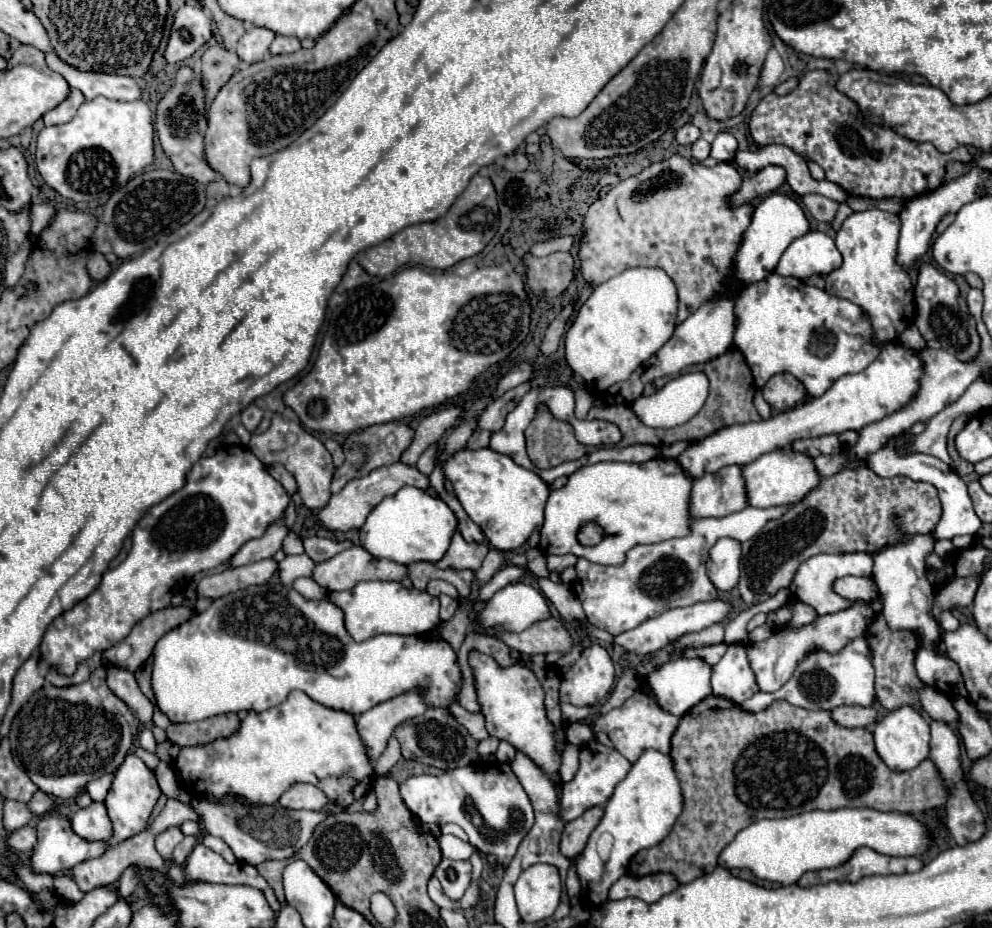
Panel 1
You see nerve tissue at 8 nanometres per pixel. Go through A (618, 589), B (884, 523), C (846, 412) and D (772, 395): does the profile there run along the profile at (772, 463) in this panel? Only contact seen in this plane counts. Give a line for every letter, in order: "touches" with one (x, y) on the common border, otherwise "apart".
A: touches (771, 506)
B: touches (809, 492)
C: touches (765, 453)
D: apart

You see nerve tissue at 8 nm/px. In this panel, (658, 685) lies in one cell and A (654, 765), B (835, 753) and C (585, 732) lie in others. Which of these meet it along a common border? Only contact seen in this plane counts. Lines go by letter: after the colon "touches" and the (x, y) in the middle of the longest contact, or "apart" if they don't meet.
A: apart
B: touches (695, 704)
C: apart

